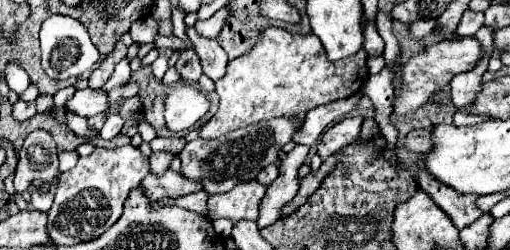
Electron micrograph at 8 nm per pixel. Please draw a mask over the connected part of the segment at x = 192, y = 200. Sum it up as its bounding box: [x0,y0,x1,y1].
[151,190,208,217]

